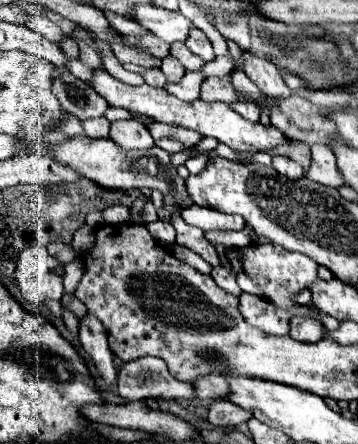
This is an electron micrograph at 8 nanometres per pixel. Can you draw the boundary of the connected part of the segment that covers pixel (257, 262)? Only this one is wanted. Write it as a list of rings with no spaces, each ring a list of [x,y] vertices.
[[[254,244],[244,250],[244,272],[264,290],[264,296],[278,308],[294,306],[290,298],[300,290],[304,290],[314,280],[318,280],[316,270],[318,264],[312,258],[300,252],[290,252],[286,248],[280,248],[278,244]]]

